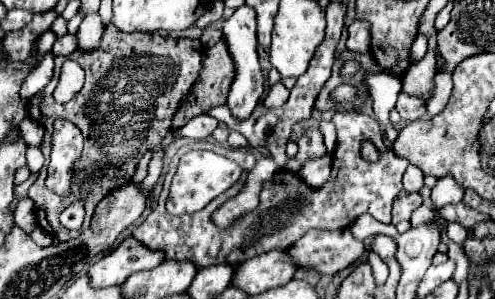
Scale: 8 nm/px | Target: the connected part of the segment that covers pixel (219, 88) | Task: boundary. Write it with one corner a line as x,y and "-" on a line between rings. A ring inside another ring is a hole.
219,41
211,49
205,49
199,77
193,83
191,91
183,97
179,109
175,111
171,129
183,127
191,117
207,113
217,105
225,105
233,73
235,67
223,41

